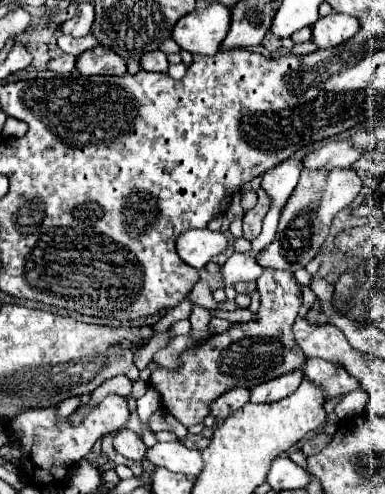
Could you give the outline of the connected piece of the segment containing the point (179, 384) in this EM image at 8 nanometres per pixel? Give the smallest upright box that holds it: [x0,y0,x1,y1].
[150,267,304,427]

